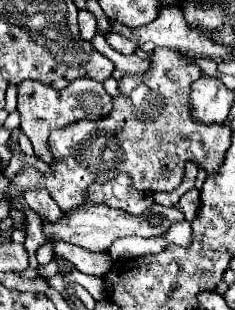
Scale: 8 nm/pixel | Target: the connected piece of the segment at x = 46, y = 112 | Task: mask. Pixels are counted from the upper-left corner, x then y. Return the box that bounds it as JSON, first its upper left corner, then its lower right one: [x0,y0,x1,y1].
[18,77,112,163]

